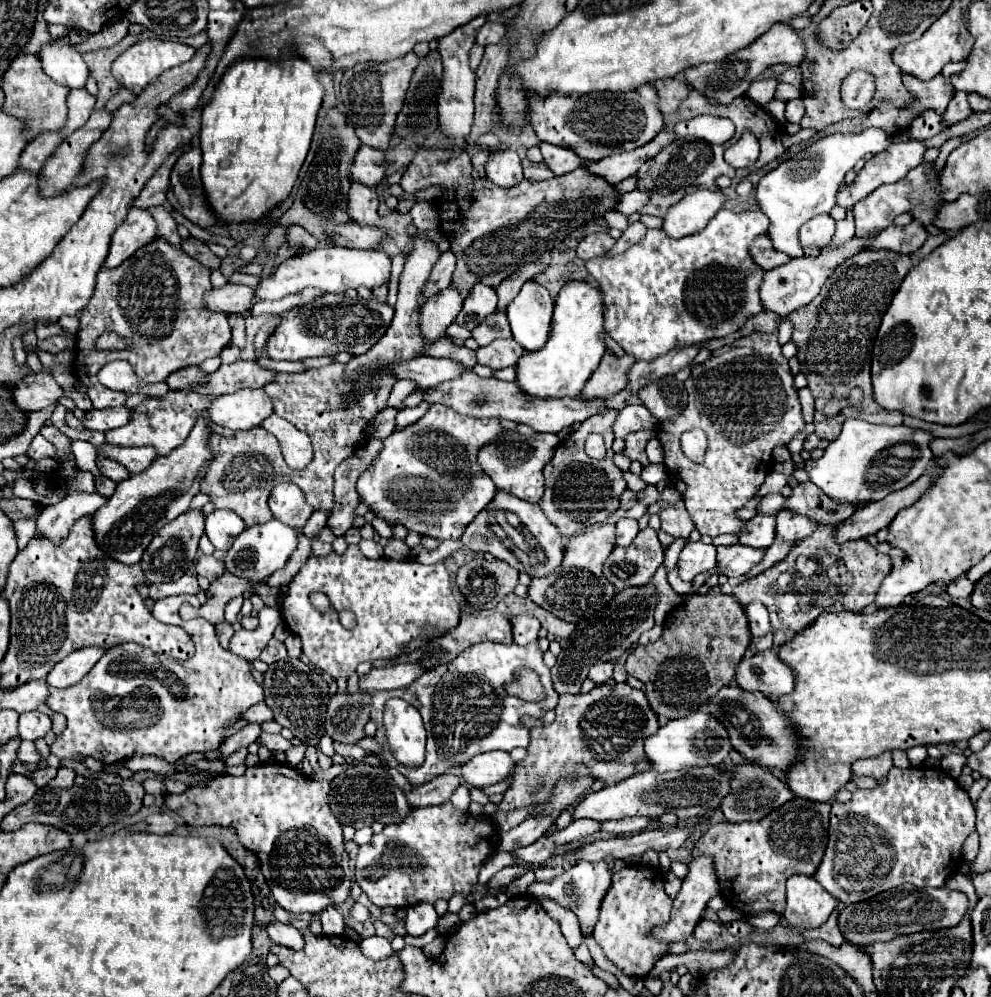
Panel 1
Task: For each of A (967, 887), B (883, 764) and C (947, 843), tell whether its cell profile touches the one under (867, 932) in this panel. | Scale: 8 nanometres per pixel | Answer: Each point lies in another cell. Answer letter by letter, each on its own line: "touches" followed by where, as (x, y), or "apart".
A: touches (960, 891)
B: apart
C: touches (894, 887)

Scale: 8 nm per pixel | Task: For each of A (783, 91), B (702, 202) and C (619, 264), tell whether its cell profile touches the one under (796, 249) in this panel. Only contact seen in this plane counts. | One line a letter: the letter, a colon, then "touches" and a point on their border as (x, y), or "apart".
A: apart
B: apart
C: touches (768, 219)

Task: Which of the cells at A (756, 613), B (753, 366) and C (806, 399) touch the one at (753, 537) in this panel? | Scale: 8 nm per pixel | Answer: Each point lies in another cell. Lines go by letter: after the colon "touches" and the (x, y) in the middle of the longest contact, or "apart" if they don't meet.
A: apart
B: touches (742, 529)
C: apart

